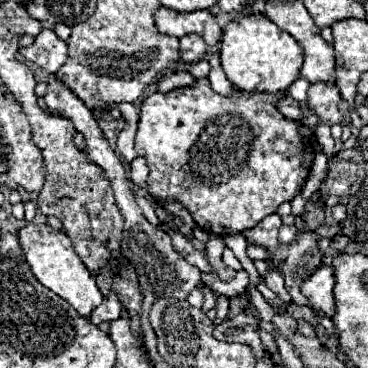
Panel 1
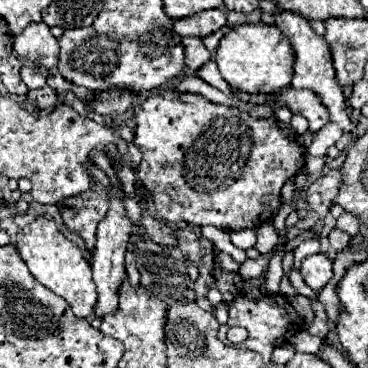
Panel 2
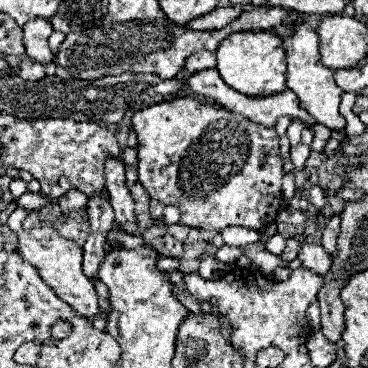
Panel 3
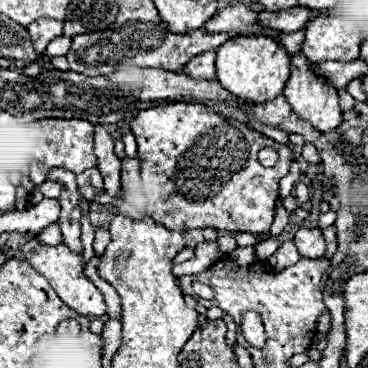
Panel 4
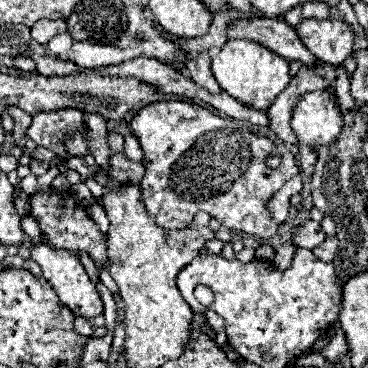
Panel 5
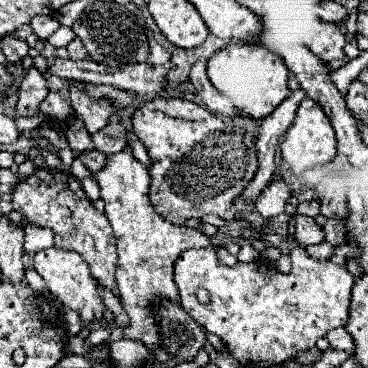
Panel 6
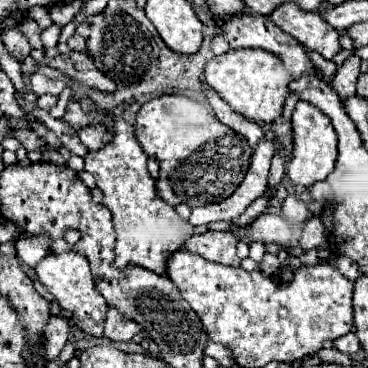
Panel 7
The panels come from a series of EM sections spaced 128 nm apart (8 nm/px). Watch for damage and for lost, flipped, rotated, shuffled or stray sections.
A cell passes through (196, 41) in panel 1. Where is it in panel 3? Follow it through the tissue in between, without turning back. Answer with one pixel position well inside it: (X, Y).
(200, 61)

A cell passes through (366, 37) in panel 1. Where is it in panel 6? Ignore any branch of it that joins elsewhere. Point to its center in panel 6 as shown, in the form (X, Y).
(327, 41)

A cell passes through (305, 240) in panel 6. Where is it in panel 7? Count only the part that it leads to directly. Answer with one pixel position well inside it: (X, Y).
(295, 211)

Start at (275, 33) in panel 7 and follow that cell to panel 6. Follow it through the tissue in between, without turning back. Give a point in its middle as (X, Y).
(225, 18)

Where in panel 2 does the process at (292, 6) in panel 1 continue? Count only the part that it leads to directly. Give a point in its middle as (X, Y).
(314, 70)

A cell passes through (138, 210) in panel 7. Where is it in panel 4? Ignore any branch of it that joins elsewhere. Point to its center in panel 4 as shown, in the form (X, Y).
(156, 324)

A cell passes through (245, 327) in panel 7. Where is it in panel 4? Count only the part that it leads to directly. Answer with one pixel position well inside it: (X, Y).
(290, 302)

